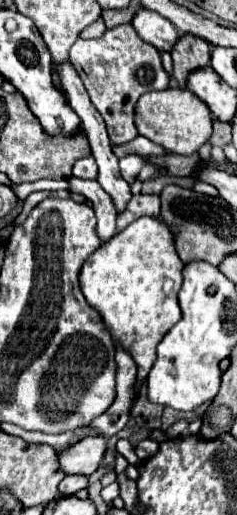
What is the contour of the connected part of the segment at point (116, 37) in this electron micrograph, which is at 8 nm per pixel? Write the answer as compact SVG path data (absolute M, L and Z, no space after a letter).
M130 24L106 30L104 36L96 40L76 40L70 48L70 62L80 74L92 104L104 118L112 144L124 144L138 136L138 130L134 128L134 108L138 98L146 92L166 90L170 86L170 74L162 68L160 52L138 38Z

